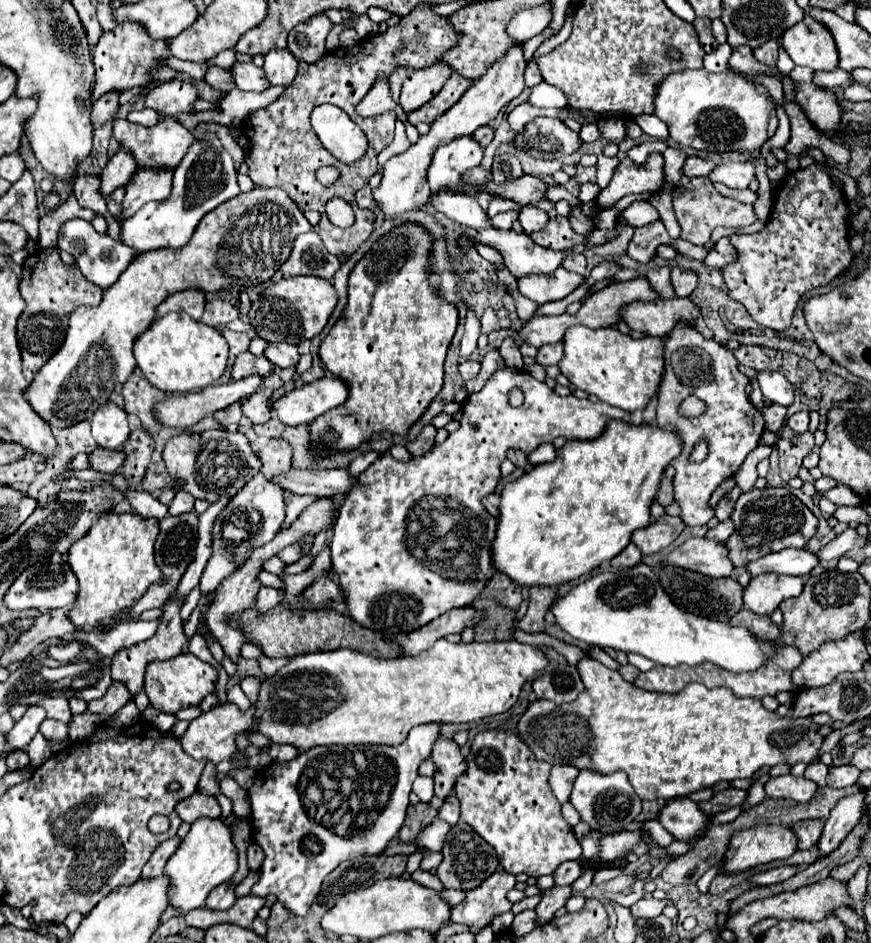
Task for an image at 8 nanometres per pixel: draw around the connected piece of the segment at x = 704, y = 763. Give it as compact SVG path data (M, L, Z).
M591 656L581 658L579 664L577 664L577 670L579 670L579 674L583 678L583 684L585 684L585 690L579 694L579 698L575 702L561 704L561 706L553 706L549 700L533 702L519 720L519 736L525 740L525 744L533 750L533 754L539 760L547 760L551 764L569 764L569 766L575 766L579 770L589 768L589 770L595 770L595 772L601 772L601 774L611 774L611 772L623 770L629 776L629 782L631 782L631 786L635 788L635 792L639 794L641 800L669 800L669 798L677 798L677 796L689 796L693 792L703 790L703 786L711 788L717 782L733 782L733 780L741 780L741 778L751 778L763 766L767 766L767 768L777 766L777 764L793 766L797 762L811 764L813 760L817 760L821 744L825 740L825 736L819 734L819 726L813 722L813 718L783 718L777 712L769 712L767 708L763 708L761 700L737 698L729 692L729 688L705 688L703 684L689 684L677 694L649 692L649 690L641 690L635 684L623 680L623 676L617 670L609 670L607 666L603 666L599 660L595 660Z

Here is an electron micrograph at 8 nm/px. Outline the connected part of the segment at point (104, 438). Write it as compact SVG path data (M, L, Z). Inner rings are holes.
M113 402L103 404L91 418L93 424L93 438L101 448L117 450L129 438L129 424L127 412Z

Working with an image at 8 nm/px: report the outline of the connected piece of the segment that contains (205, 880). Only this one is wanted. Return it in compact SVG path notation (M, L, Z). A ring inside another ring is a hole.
M195 820L191 824L189 834L183 838L181 846L177 848L175 856L169 858L165 866L165 874L171 876L169 898L175 908L187 914L193 908L201 908L205 904L207 894L223 884L229 882L237 870L237 848L233 844L231 828L223 820Z

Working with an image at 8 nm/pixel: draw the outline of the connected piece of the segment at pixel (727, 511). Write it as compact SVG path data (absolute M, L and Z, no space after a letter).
M733 488L717 506L715 506L715 516L723 522L723 520L727 520L729 516L731 516L731 512L733 512L733 508L735 508L735 502L737 502L737 498L741 496L741 488Z

